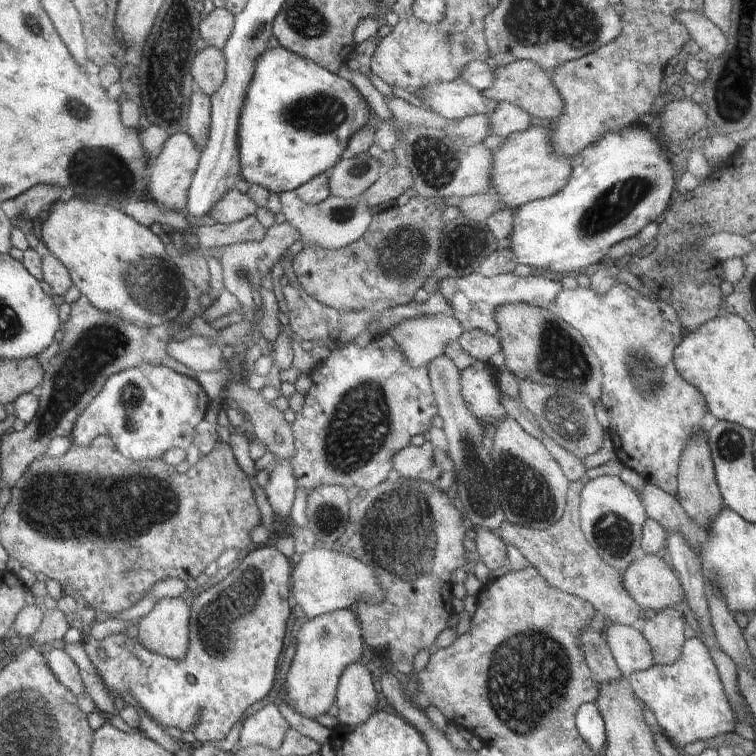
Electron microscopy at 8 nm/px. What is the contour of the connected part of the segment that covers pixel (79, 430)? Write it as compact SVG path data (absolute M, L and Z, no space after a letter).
M138 365L106 379L102 390L75 422L70 440L80 448L92 444L100 434L110 436L120 452L132 460L160 458L168 448L188 449L195 428L210 408L210 400L196 380L162 365Z

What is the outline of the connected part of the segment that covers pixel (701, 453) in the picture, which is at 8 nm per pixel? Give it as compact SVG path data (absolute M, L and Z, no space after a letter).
M702 428L701 432L683 450L683 456L679 462L679 471L677 472L677 483L678 500L682 508L702 530L708 531L713 519L721 513L725 502L715 479L715 466L706 432Z

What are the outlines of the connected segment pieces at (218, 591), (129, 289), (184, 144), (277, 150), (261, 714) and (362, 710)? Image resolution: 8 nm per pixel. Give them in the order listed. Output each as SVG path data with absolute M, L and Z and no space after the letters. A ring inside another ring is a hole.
M270 543L269 545L256 547L256 549L247 554L247 556L239 562L238 566L232 570L224 578L220 580L217 584L214 584L211 588L204 587L201 588L196 594L194 594L193 601L190 603L190 620L189 620L189 645L185 654L184 659L169 659L168 657L153 653L147 648L144 648L136 638L129 637L131 631L124 632L121 634L114 634L107 636L102 640L94 639L94 637L89 636L84 638L84 650L92 661L92 664L97 668L97 673L101 676L105 687L112 693L122 694L123 692L130 692L132 696L137 700L138 704L145 710L145 712L150 713L150 718L155 720L164 729L168 726L174 726L174 728L180 728L180 730L186 732L190 730L192 734L196 737L196 745L199 744L218 744L220 740L223 740L228 732L232 730L232 727L240 717L242 713L254 702L262 700L269 692L273 686L274 682L274 672L278 666L277 660L280 658L280 652L284 644L284 636L286 634L286 624L288 624L288 618L290 618L290 612L292 612L292 594L291 594L291 569L293 561L286 558L277 548ZM98 652L104 652L106 658L101 658Z
M82 198L56 201L43 223L42 238L50 252L68 269L73 284L98 310L120 315L139 327L148 327L176 318L187 304L184 276L176 259L166 253L160 237L110 202L104 206L102 202Z
M187 132L169 135L160 154L151 162L149 167L145 197L160 202L173 211L184 212L188 189L198 166L200 155L194 141Z
M284 47L267 48L256 61L252 82L247 90L246 98L244 99L244 106L241 110L238 142L240 151L241 162L241 178L250 182L251 185L260 185L267 188L271 193L276 192L280 194L284 191L295 191L302 183L308 182L311 178L314 178L320 173L328 173L330 169L340 160L343 156L346 147L348 146L348 140L352 138L352 135L360 128L362 128L369 119L369 106L365 98L359 94L359 92L343 78L340 78L337 74L332 74L329 70L326 70L323 66L316 64L313 60L305 59L303 56L289 51Z
M269 703L244 720L237 746L242 748L260 745L277 753L288 727L288 723L280 715L278 706Z
M361 658L341 672L335 704L339 708L337 718L343 728L364 724L378 709L372 674Z

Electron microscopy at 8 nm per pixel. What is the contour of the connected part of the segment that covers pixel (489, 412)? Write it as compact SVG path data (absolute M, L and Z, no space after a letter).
M474 361L469 367L466 367L460 373L459 380L460 394L464 399L468 410L481 421L500 422L507 416L506 409L502 406L504 394L501 392L496 379L496 372L490 366L490 363Z

